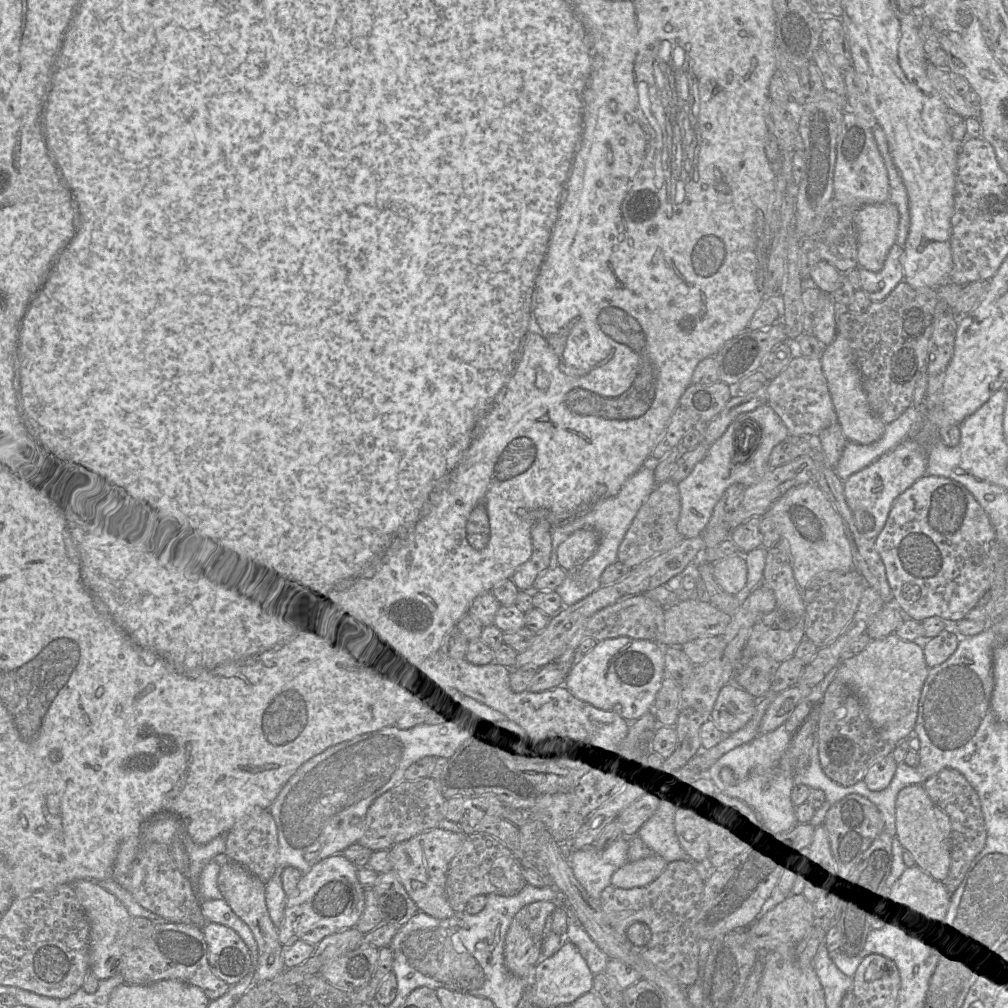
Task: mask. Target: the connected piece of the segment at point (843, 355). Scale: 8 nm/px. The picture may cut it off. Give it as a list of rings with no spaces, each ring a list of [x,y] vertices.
[[[836,335],[834,340],[824,347],[821,365],[838,422],[846,439],[862,445],[869,445],[878,441],[884,435],[886,424],[877,416],[868,403],[853,351],[843,336]]]

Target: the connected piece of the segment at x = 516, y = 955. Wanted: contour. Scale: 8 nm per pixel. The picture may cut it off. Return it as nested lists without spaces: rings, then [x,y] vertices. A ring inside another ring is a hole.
[[[536,901],[513,917],[504,942],[504,962],[512,974],[531,980],[535,966],[542,959],[547,917],[556,908],[553,901]]]

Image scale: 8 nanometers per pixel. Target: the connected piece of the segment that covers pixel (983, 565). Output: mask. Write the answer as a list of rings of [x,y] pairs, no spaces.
[[[928,474],[918,479],[911,487],[896,498],[884,528],[875,539],[875,547],[884,563],[886,577],[893,594],[893,599],[907,618],[919,622],[933,616],[953,622],[963,620],[978,605],[980,599],[990,589],[996,564],[1000,560],[1000,550],[1002,548],[1001,544],[997,541],[996,531],[989,516],[971,493],[955,480]]]

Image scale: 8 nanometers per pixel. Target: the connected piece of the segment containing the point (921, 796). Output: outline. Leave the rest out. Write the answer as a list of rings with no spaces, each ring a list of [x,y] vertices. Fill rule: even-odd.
[[[922,784],[910,785],[899,791],[896,799],[896,833],[904,849],[913,856],[916,866],[935,880],[943,882],[947,878],[951,866],[950,820],[931,801]]]

